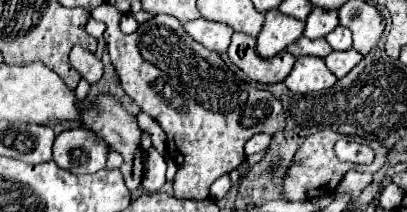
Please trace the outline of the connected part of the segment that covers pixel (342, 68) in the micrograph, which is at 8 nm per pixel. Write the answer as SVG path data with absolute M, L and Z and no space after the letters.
M350 48L350 50L344 50L344 52L330 52L324 60L326 60L326 66L330 68L330 72L336 78L342 78L362 60L362 54L356 52L354 48Z

